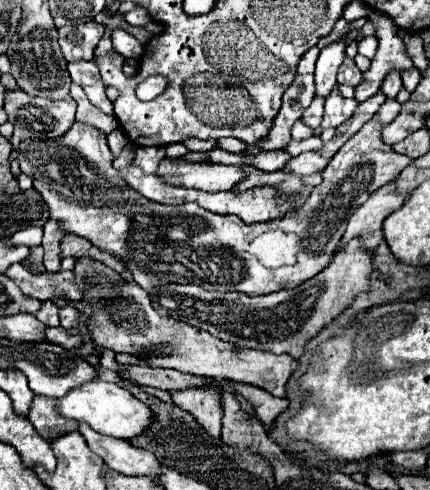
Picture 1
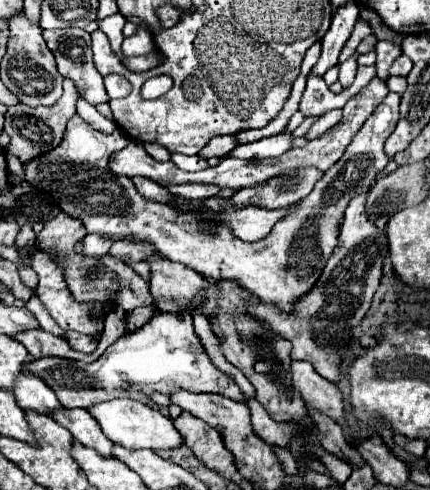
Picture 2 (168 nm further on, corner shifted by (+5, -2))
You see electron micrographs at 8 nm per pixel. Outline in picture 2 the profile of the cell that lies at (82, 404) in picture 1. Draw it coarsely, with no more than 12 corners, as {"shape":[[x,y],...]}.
{"shape":[[135,399],[87,411],[117,445],[159,451],[183,443],[173,421]]}

